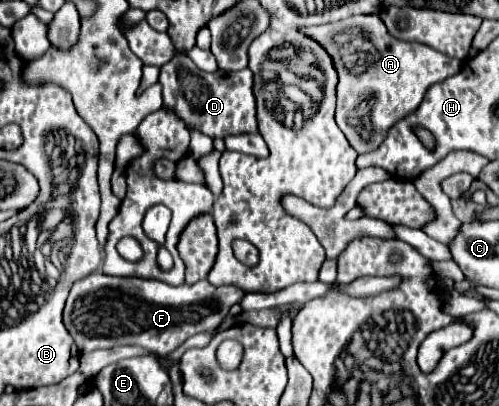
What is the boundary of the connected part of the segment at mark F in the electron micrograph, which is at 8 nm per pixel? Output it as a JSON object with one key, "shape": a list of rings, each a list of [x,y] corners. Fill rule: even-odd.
{"shape":[[[92,273],[70,289],[64,325],[82,353],[136,343],[166,357],[188,337],[216,329],[230,307],[240,303],[244,295],[240,287],[214,287],[206,279],[194,285],[172,287],[156,279],[112,279],[104,273]]]}

